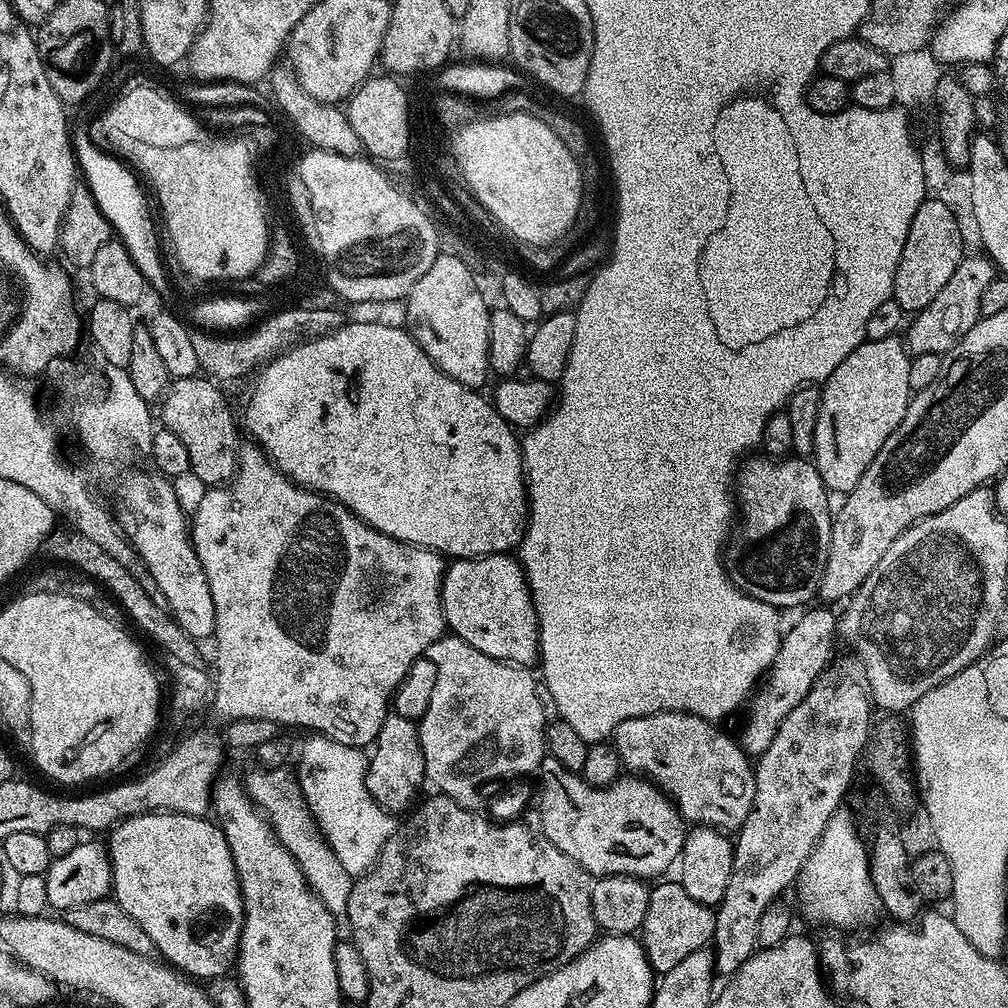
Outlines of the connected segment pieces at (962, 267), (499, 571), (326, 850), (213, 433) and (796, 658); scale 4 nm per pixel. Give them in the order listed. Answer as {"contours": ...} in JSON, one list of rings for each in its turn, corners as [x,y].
{"contours":[[[[967,255],[960,260],[946,285],[938,292],[933,302],[913,315],[907,323],[904,341],[911,355],[934,353],[943,355],[953,347],[961,333],[979,320],[980,298],[986,286],[996,278],[994,264],[983,255]]],[[[504,550],[489,552],[484,556],[456,558],[445,567],[440,581],[440,609],[444,611],[445,625],[451,635],[462,638],[474,650],[482,650],[495,660],[506,660],[509,664],[528,666],[538,656],[538,633],[536,618],[532,611],[532,596],[524,581],[524,572],[515,555],[507,556]]],[[[284,767],[262,768],[259,769],[260,772],[254,772],[250,778],[247,777],[248,796],[251,797],[253,804],[265,814],[272,826],[272,831],[279,838],[280,844],[296,860],[296,864],[299,865],[304,880],[310,885],[312,892],[326,906],[334,920],[345,921],[351,881],[342,870],[342,864],[332,848],[317,832],[315,821],[305,802],[295,773],[289,767],[288,769]]],[[[203,375],[177,376],[159,397],[163,427],[178,434],[186,454],[190,456],[191,475],[197,476],[205,486],[216,486],[230,480],[236,471],[238,450],[232,446],[228,408],[217,385]]],[[[809,607],[807,609],[809,612],[805,616],[798,617],[793,622],[792,629],[781,635],[775,655],[766,672],[768,681],[762,686],[760,684],[747,701],[748,721],[744,724],[744,733],[738,737],[738,743],[749,757],[758,758],[763,754],[766,746],[770,746],[774,734],[778,734],[778,726],[782,726],[786,714],[790,714],[790,710],[794,710],[794,706],[802,702],[802,698],[810,691],[814,681],[825,668],[829,667],[830,640],[832,636],[834,638],[838,620],[828,609],[831,607],[820,607],[824,608]]]]}

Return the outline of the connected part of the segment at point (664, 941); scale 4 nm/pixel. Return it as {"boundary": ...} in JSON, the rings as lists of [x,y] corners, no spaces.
{"boundary":[[[675,879],[651,889],[644,920],[639,926],[638,939],[652,963],[653,973],[665,972],[688,952],[707,945],[716,935],[716,913],[702,902],[696,902]]]}

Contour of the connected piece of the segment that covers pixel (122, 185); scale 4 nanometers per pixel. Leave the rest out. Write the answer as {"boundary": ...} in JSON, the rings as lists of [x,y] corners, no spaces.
{"boundary":[[[75,125],[70,139],[73,155],[76,157],[77,167],[83,181],[91,190],[92,197],[98,202],[99,209],[102,210],[103,216],[108,220],[117,239],[126,246],[127,252],[134,259],[134,264],[138,267],[145,283],[151,289],[153,287],[160,295],[166,295],[170,290],[168,276],[160,258],[154,224],[142,190],[134,178],[135,173],[123,161],[120,163],[100,150],[82,127]]]}

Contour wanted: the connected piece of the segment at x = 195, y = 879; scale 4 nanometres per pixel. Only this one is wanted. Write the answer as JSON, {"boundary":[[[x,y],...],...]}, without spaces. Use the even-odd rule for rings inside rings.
{"boundary":[[[149,810],[147,812],[125,815],[108,834],[106,847],[108,849],[108,859],[112,861],[111,895],[122,906],[122,910],[126,910],[126,914],[130,914],[130,918],[134,918],[134,922],[138,922],[138,926],[142,926],[142,930],[146,930],[146,934],[150,934],[150,942],[154,942],[156,952],[169,965],[183,970],[192,978],[200,978],[196,976],[220,975],[220,977],[223,977],[225,975],[223,972],[227,968],[229,971],[233,967],[236,950],[240,943],[240,925],[243,923],[243,904],[240,898],[240,883],[236,877],[234,858],[232,857],[230,846],[224,837],[224,832],[211,819],[205,818],[204,816],[187,816],[185,812],[173,812],[171,810]]]}

